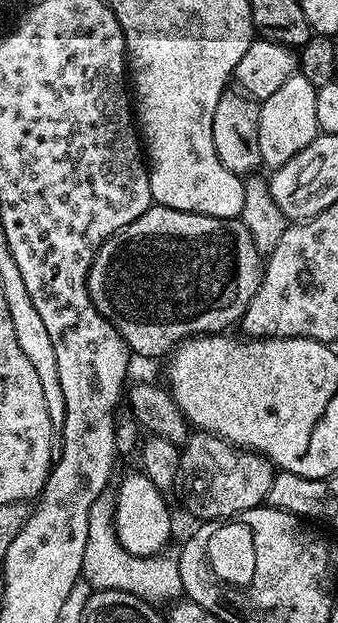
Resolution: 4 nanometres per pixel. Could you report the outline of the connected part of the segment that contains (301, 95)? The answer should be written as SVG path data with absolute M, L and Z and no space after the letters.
M294 73L273 96L261 102L257 124L257 144L261 148L263 166L278 168L285 165L297 152L301 152L319 133L317 124L317 87L309 84L301 73Z

